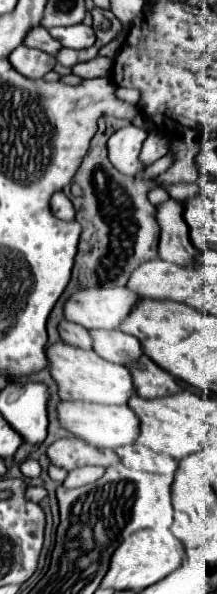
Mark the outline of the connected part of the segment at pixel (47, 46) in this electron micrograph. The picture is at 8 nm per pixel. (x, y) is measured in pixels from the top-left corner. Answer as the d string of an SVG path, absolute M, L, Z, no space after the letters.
M41 25L39 27L33 27L33 31L29 31L27 35L25 35L25 47L37 47L37 49L43 49L45 53L49 53L49 55L55 55L59 49L61 49L61 45L49 35L49 31L47 29L43 29Z

